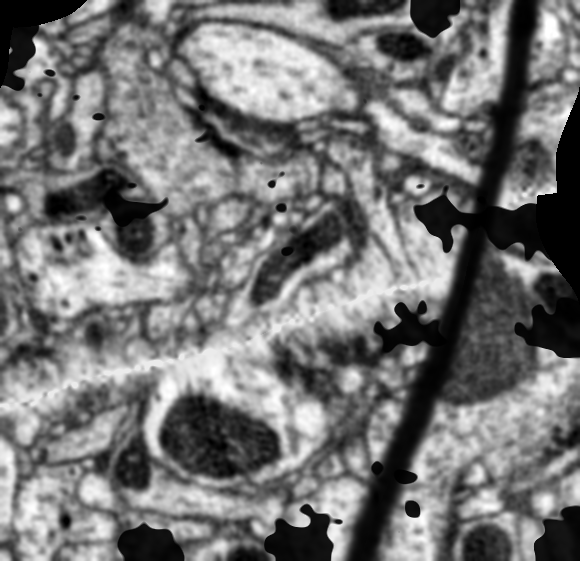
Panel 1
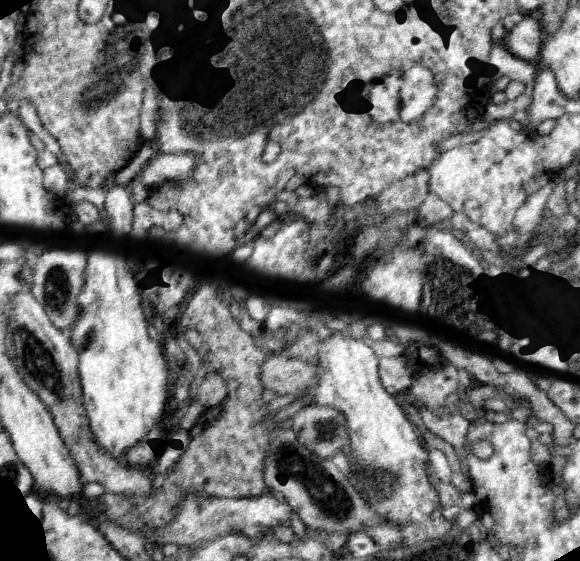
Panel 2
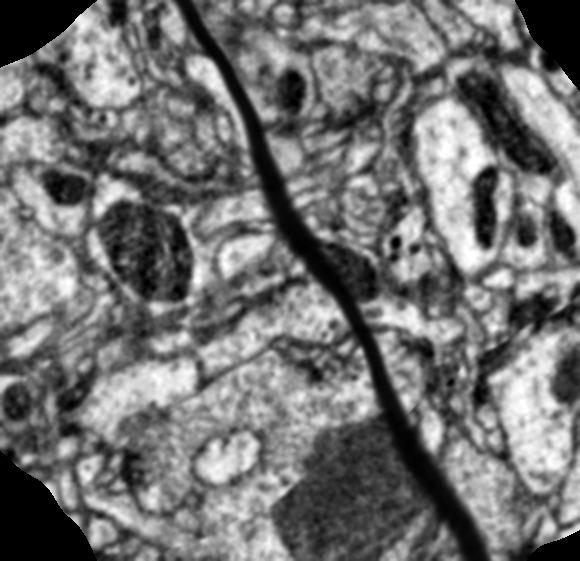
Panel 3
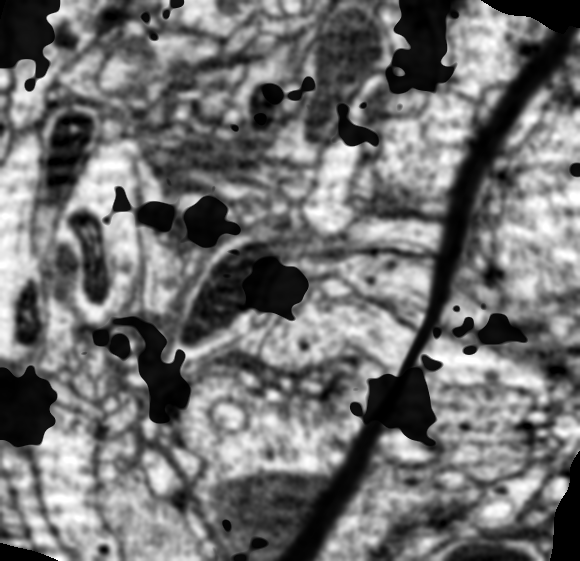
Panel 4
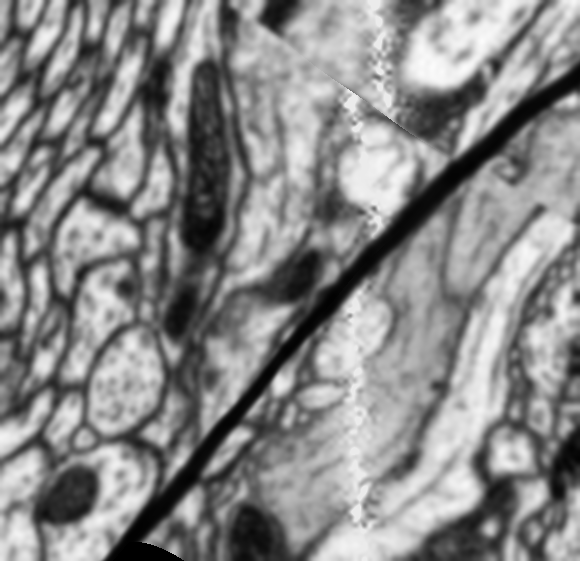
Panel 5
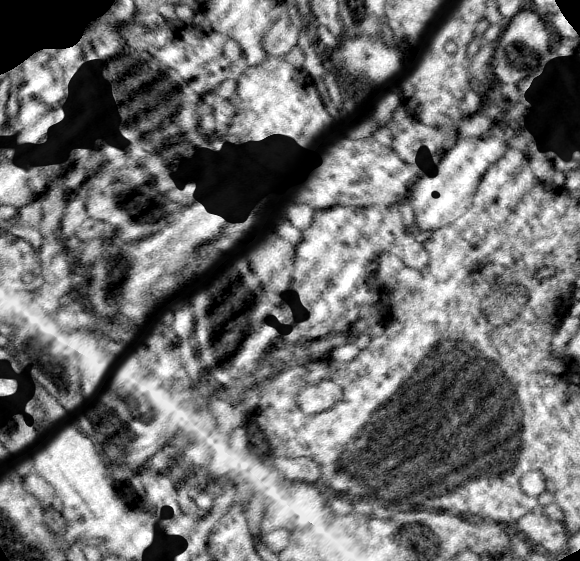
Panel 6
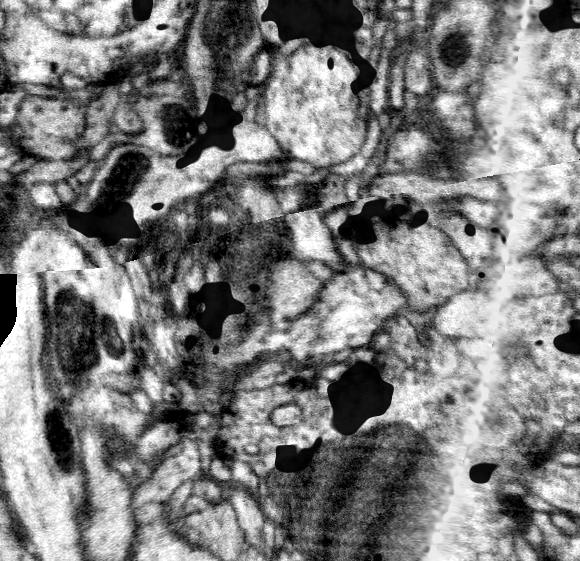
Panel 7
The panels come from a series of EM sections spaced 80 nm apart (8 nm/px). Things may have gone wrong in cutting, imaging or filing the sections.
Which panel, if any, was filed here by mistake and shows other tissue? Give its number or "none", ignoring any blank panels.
5

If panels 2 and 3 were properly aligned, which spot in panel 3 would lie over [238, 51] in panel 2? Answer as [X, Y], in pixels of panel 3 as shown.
[371, 514]

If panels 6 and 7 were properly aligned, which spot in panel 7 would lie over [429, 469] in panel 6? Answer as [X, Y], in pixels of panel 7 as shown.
[334, 531]

